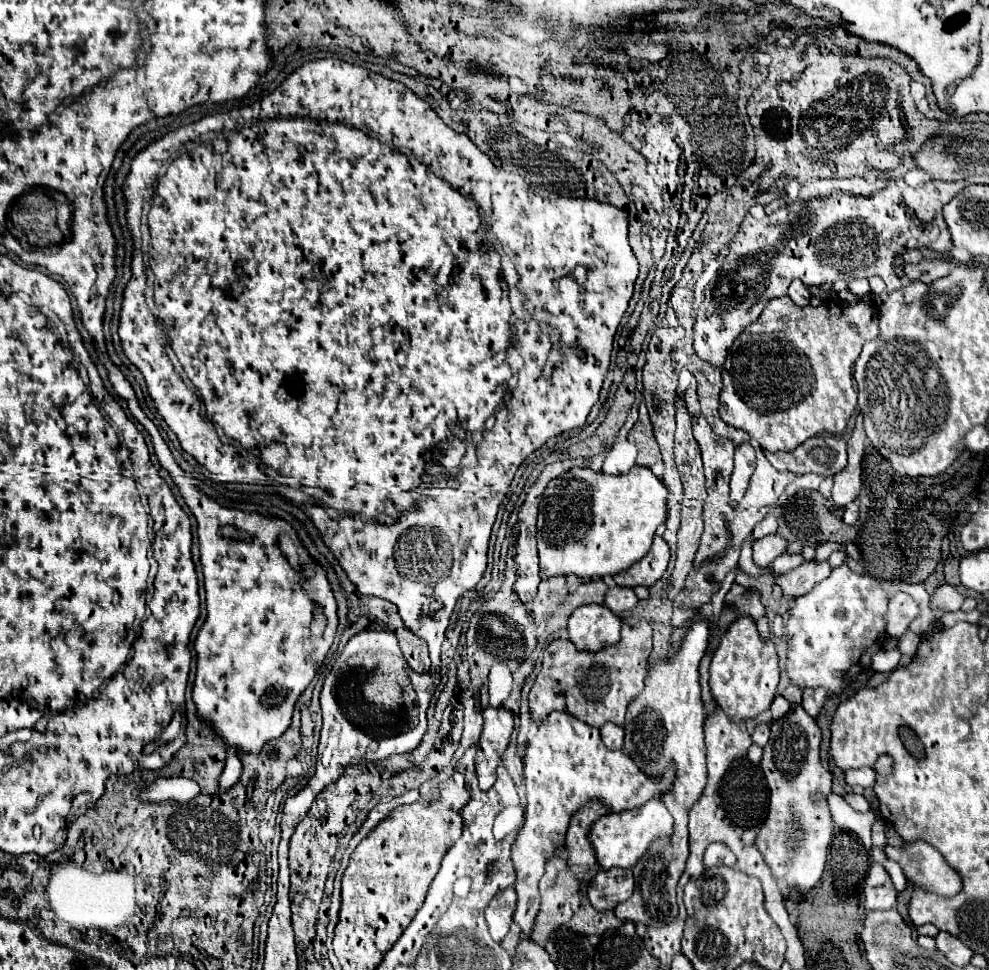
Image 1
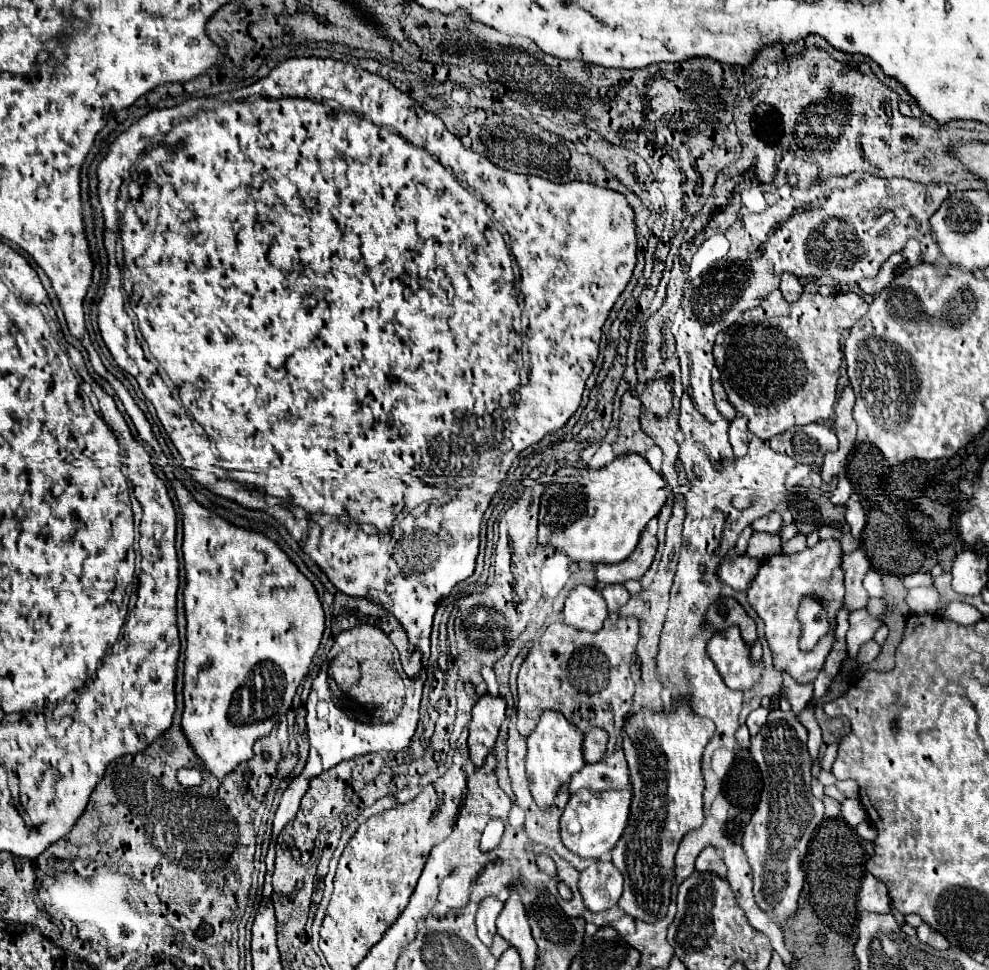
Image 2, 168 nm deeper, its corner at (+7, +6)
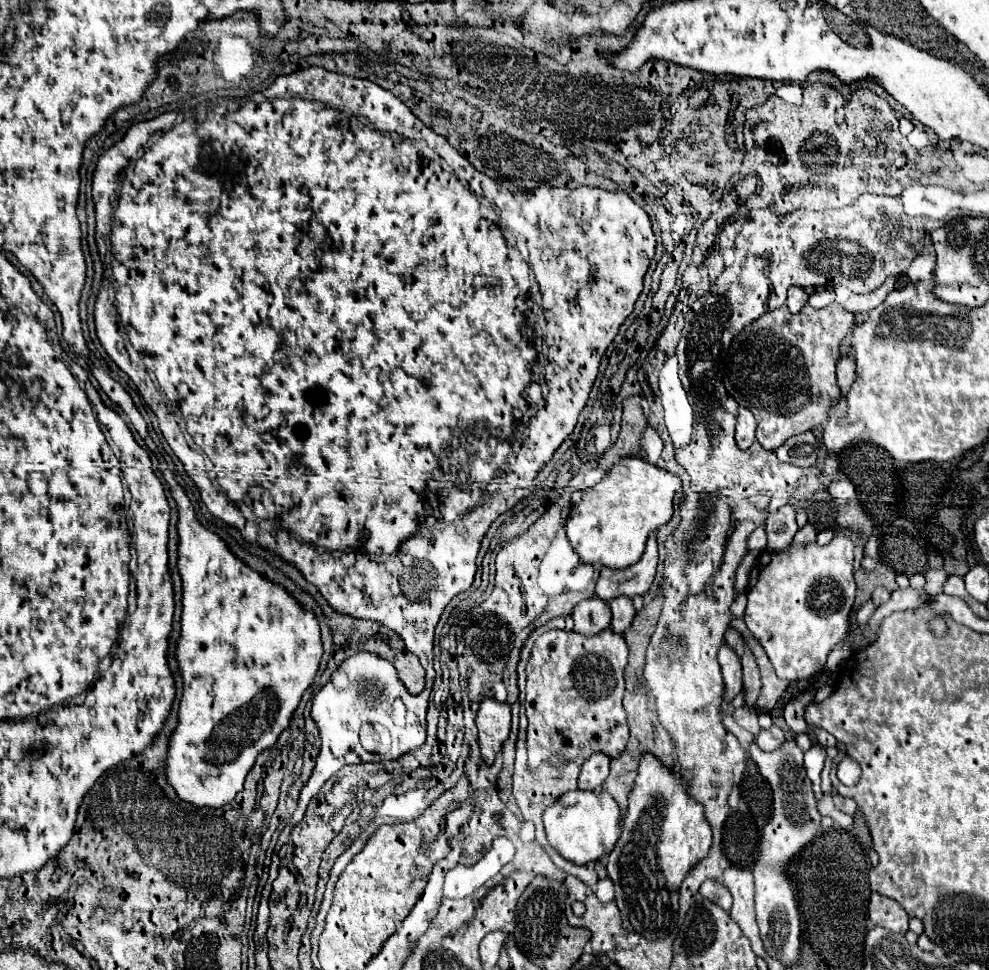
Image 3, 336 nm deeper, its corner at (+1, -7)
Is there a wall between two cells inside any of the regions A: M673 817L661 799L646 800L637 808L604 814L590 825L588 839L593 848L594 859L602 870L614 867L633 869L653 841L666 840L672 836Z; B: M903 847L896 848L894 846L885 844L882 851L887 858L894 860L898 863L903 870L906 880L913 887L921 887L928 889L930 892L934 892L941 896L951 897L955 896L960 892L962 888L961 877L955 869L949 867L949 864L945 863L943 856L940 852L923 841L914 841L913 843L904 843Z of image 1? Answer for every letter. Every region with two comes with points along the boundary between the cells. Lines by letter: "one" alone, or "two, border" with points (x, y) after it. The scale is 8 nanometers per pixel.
A: one
B: one

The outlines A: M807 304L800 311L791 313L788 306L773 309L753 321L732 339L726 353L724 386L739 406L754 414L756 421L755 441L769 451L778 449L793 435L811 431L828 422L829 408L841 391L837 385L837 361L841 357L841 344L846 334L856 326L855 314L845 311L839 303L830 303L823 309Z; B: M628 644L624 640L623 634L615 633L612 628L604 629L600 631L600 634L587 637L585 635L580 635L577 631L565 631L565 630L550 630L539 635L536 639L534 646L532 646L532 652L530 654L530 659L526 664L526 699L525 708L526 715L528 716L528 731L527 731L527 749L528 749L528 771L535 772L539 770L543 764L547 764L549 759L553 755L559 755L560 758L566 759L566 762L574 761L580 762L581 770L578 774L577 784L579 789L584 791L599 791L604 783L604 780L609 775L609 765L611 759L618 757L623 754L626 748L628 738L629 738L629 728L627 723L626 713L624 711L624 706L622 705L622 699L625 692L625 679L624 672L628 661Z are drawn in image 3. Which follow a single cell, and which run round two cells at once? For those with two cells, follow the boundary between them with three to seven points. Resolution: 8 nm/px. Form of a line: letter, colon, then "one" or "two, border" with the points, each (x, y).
A: one
B: two, border (611, 758), (607, 754), (596, 752), (579, 761)

